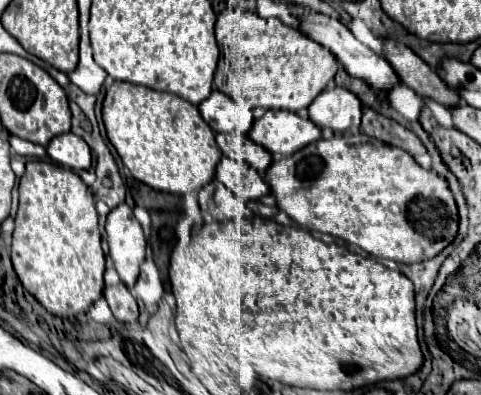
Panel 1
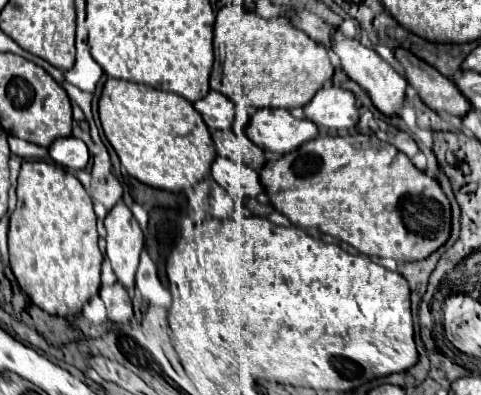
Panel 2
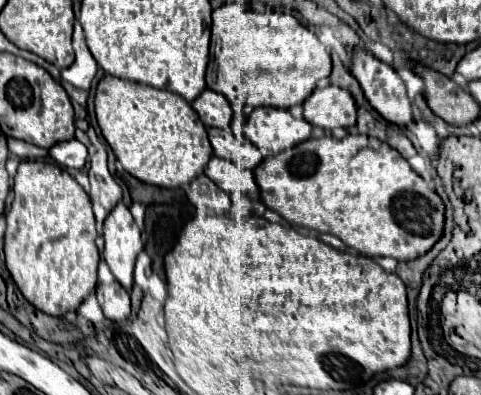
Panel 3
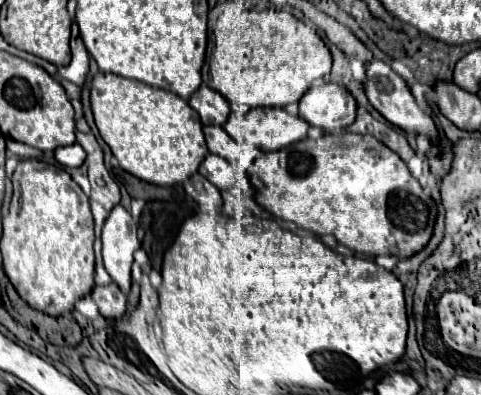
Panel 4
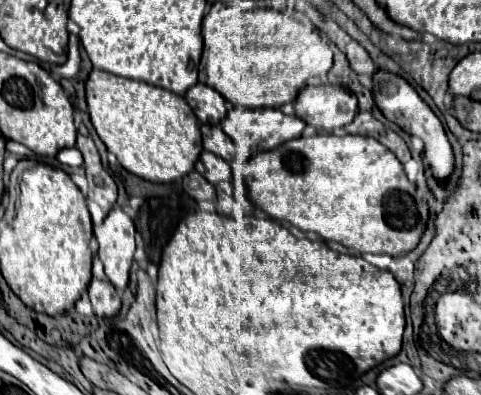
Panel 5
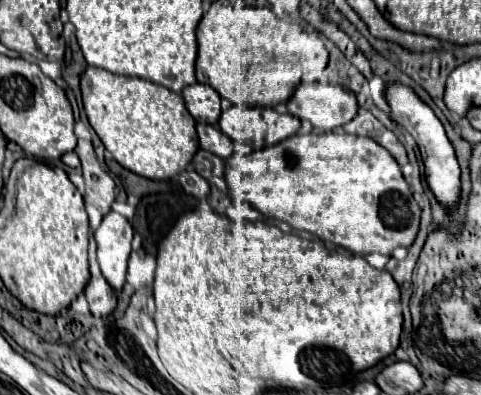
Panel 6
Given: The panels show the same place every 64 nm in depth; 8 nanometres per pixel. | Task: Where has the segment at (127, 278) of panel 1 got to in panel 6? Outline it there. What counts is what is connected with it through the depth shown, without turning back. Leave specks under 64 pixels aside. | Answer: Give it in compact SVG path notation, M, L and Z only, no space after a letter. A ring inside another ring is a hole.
M108 212L102 218L102 224L94 232L98 250L96 258L102 268L108 284L120 292L126 284L126 270L132 252L132 224L118 212Z

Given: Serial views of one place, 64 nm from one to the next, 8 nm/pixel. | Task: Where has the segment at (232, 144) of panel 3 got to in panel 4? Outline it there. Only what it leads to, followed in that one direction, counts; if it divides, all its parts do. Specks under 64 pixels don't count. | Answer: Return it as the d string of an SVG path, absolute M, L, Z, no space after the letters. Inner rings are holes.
M206 126L204 128L204 136L206 136L208 150L212 154L218 154L222 158L228 158L230 162L236 162L238 160L240 146L236 144L236 140L222 126Z

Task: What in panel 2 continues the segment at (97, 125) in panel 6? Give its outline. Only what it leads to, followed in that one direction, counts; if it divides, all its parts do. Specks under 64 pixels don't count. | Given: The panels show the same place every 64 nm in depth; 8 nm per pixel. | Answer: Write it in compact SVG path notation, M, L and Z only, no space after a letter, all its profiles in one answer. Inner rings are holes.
M108 78L98 102L100 122L128 174L152 188L182 192L208 176L216 148L196 108L178 94Z

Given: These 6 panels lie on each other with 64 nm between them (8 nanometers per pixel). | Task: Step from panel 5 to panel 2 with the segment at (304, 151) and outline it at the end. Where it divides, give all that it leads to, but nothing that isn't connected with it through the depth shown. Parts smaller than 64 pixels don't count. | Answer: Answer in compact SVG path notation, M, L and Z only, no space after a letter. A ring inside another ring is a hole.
M362 134L314 138L278 160L268 160L260 170L260 180L272 206L294 226L330 234L366 256L394 258L398 262L424 260L450 238L452 210L440 182L418 170L404 152L376 138L366 138Z

